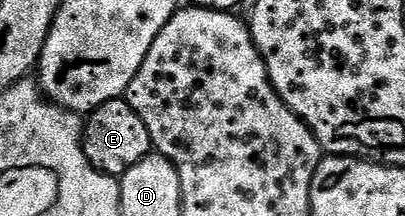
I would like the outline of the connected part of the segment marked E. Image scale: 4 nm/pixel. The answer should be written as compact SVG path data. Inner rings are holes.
M124 97L107 100L92 114L84 119L85 135L79 138L79 144L87 156L87 160L100 174L109 174L115 179L120 179L139 160L143 160L153 150L151 132L147 132L147 124L139 120L135 108Z

